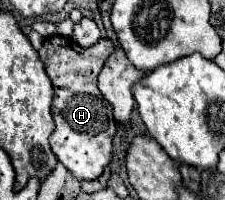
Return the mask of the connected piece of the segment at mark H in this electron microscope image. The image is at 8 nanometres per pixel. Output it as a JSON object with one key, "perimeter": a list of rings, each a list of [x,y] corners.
{"perimeter":[[[55,35],[45,39],[39,49],[39,57],[45,65],[45,71],[55,87],[53,99],[53,119],[55,131],[51,133],[51,149],[57,155],[59,163],[63,163],[73,177],[81,179],[97,179],[103,169],[113,159],[113,135],[117,131],[117,123],[113,119],[111,105],[103,99],[97,89],[97,75],[103,69],[107,57],[115,51],[115,45],[105,37],[93,47],[79,47],[71,37]]]}

